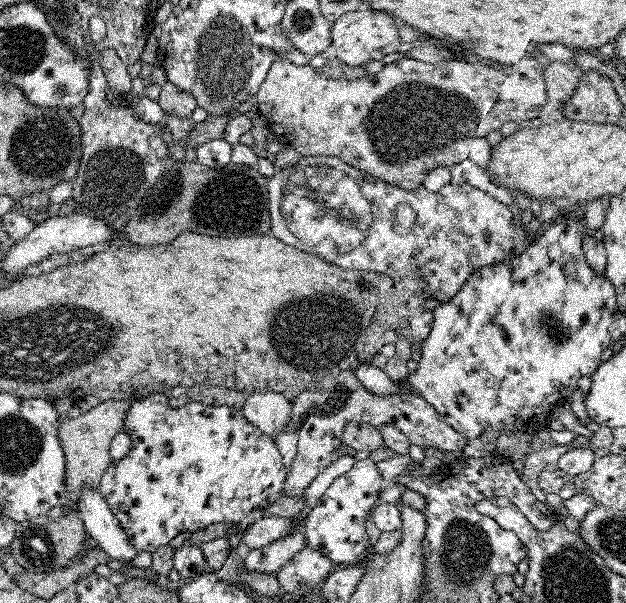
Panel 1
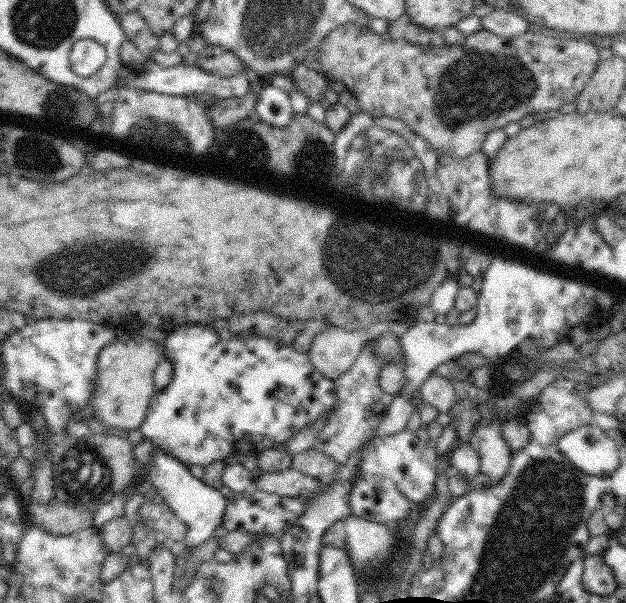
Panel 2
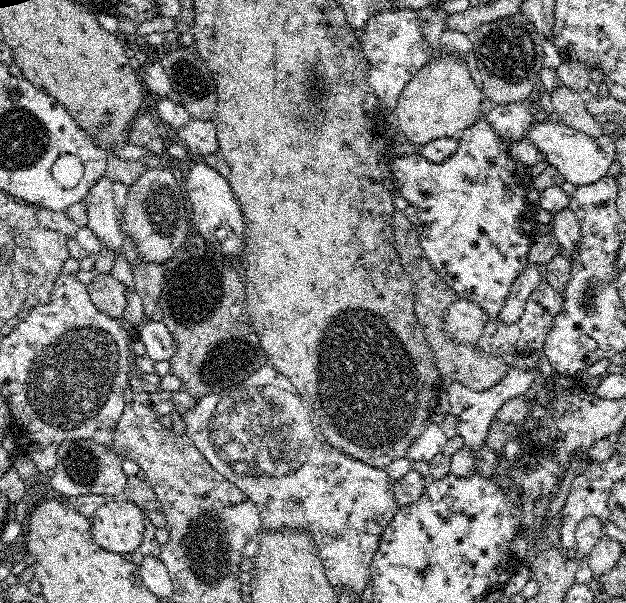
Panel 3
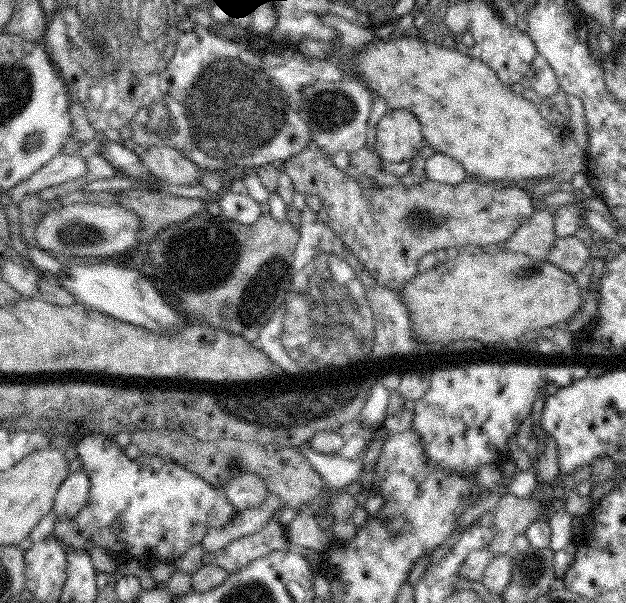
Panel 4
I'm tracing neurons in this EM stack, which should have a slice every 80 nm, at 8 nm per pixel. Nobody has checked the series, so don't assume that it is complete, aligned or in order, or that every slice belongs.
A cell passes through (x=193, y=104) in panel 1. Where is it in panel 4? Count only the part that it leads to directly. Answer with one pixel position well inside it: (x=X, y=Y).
(x=166, y=165)

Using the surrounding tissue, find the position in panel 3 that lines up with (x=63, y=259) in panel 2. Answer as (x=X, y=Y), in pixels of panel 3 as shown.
(x=296, y=82)

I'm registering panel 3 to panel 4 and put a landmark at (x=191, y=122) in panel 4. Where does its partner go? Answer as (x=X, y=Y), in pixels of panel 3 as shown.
(x=77, y=330)

